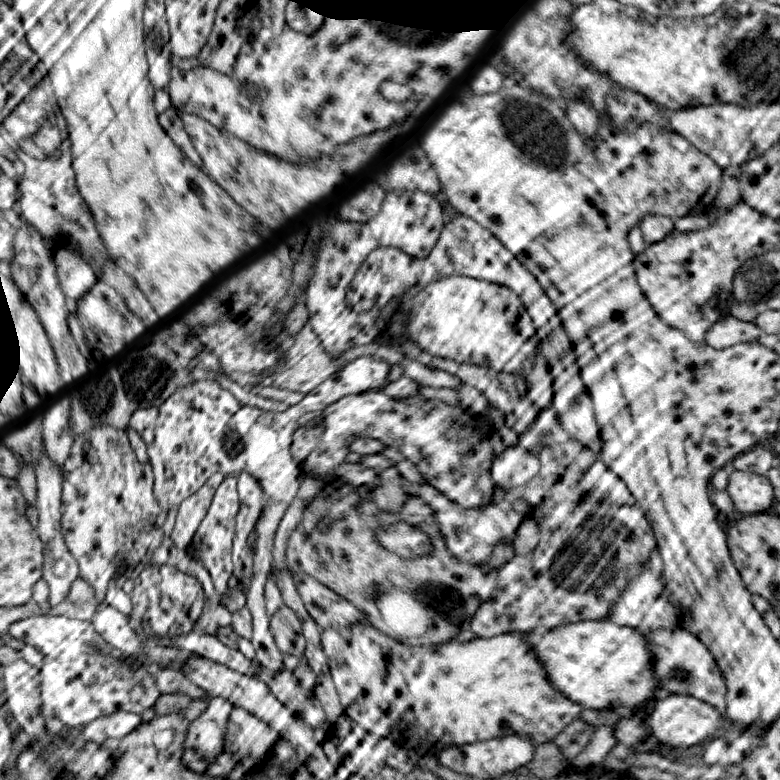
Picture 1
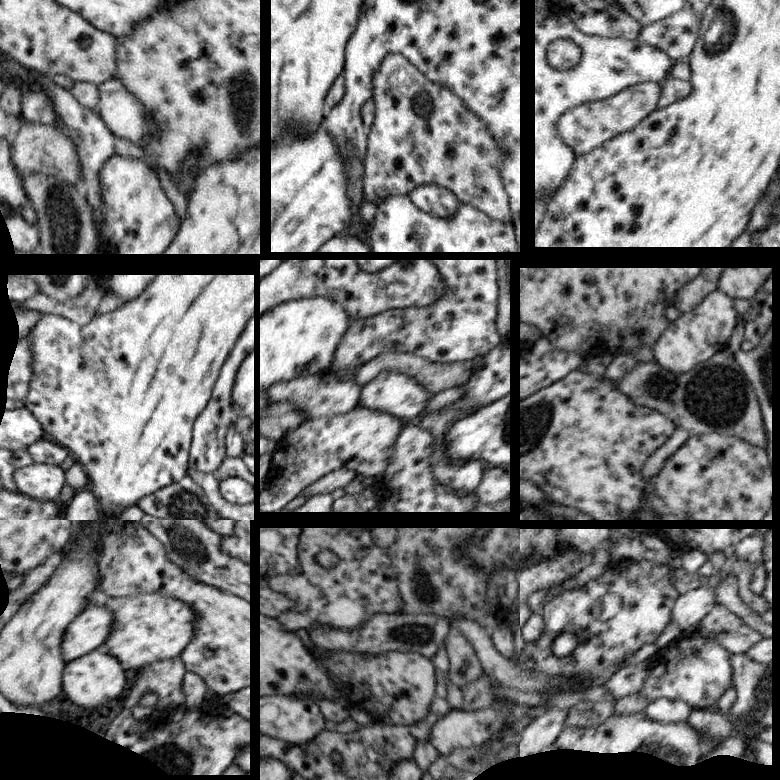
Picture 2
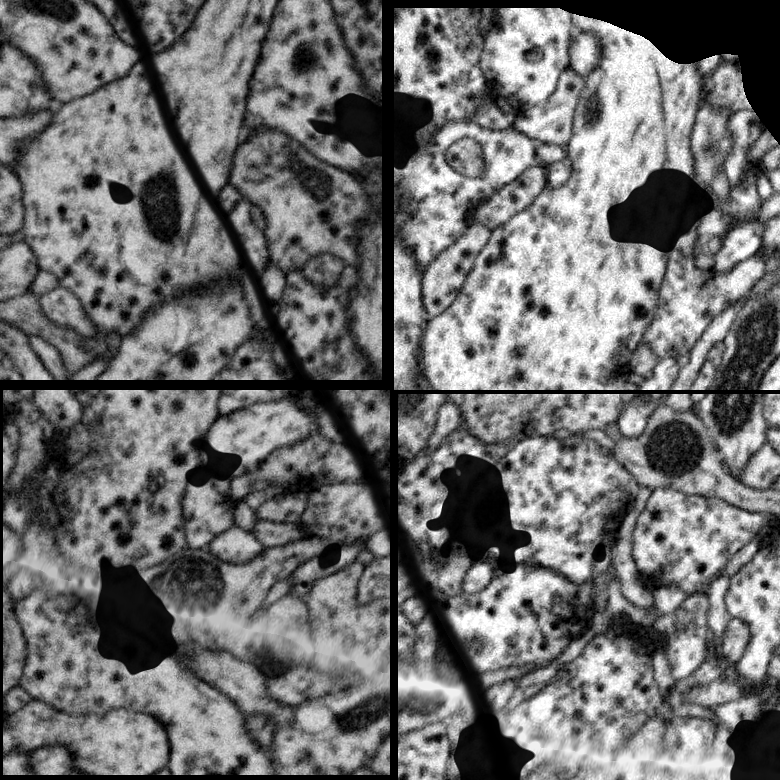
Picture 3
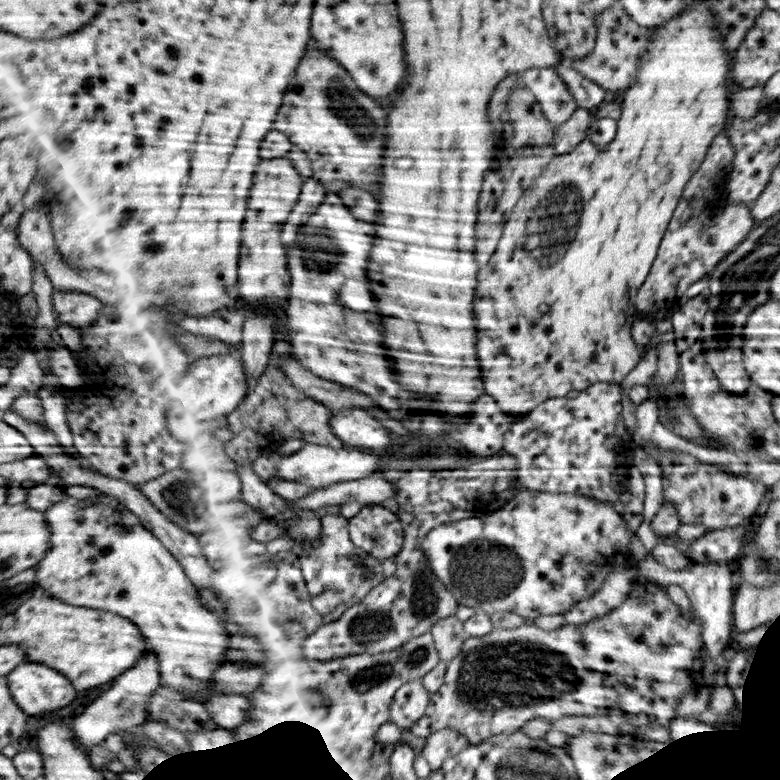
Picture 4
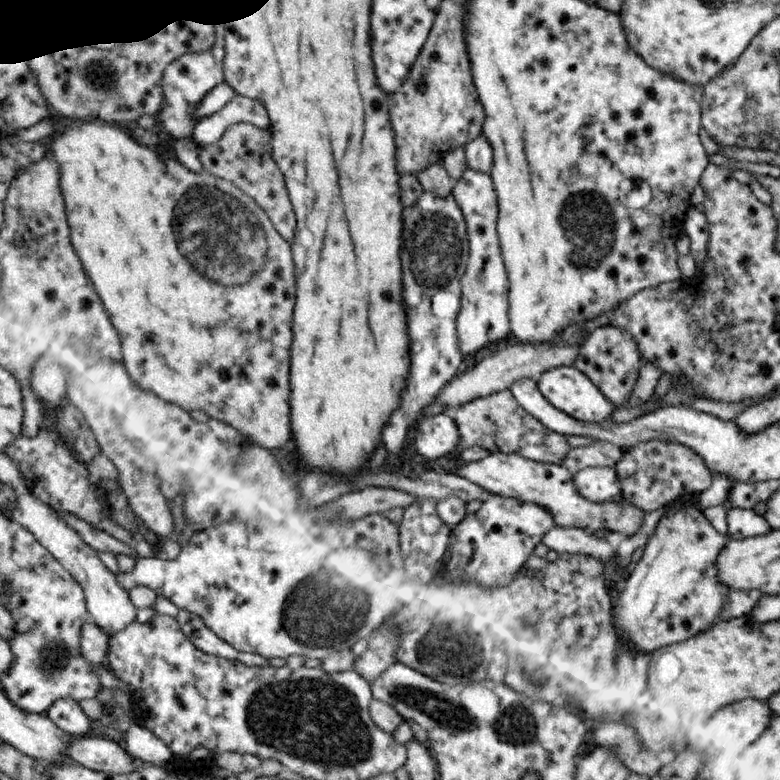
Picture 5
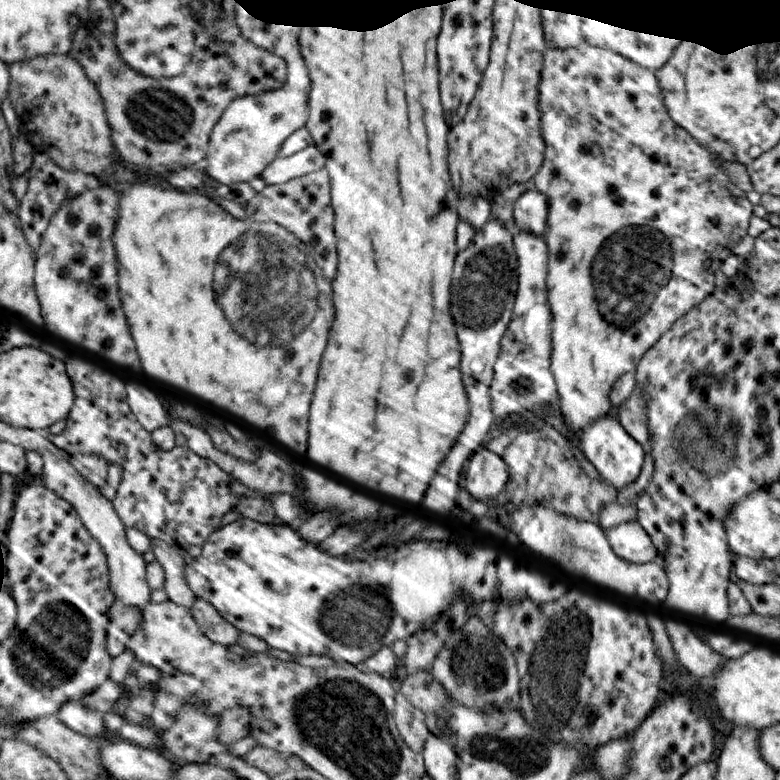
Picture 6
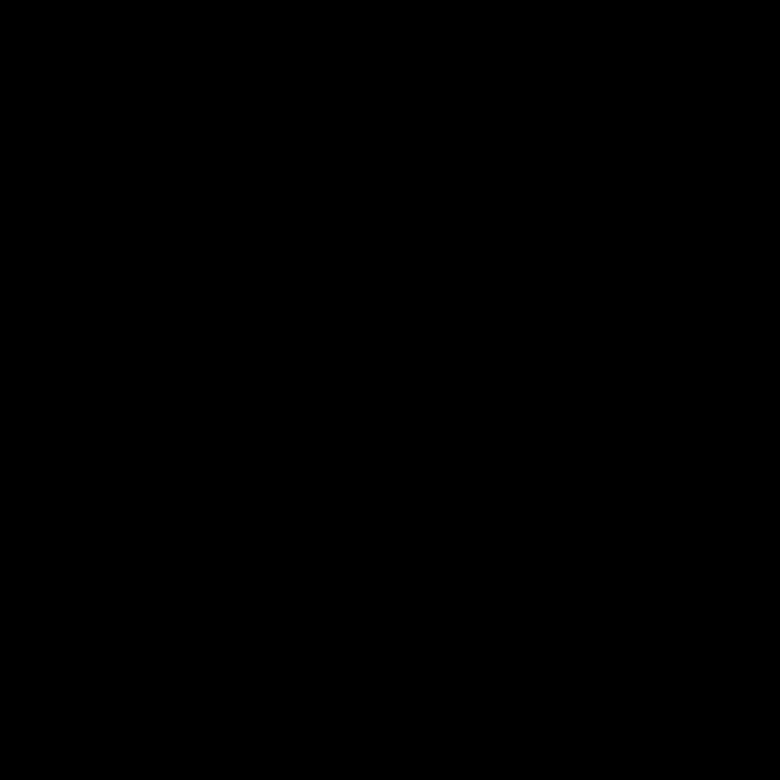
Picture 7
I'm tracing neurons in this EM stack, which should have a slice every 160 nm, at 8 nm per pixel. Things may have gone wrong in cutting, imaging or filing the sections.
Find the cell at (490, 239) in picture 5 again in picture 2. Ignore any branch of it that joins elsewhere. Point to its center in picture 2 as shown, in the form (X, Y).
(418, 0)

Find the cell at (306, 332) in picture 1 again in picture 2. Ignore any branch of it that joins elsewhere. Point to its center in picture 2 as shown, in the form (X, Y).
(440, 378)

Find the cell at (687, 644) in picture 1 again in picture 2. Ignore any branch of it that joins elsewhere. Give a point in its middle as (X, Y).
(88, 631)

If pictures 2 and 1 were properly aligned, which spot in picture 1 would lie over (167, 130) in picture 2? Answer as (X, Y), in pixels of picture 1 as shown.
(652, 184)

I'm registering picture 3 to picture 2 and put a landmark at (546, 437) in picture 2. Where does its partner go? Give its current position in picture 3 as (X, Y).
(523, 514)

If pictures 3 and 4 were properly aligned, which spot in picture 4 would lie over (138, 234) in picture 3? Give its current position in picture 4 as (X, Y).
(148, 167)

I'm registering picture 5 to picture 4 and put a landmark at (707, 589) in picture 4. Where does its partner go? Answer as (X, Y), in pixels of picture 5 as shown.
(112, 623)

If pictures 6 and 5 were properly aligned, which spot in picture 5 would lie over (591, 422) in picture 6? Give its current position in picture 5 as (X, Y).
(566, 376)

